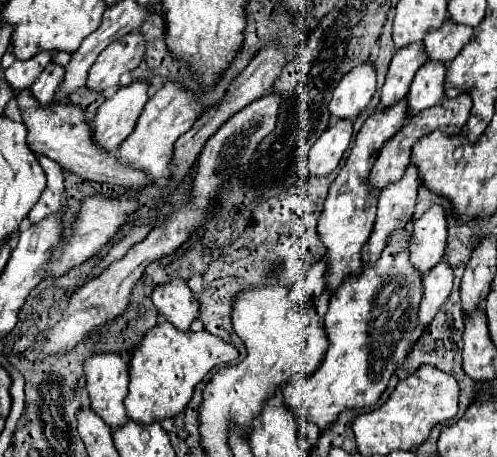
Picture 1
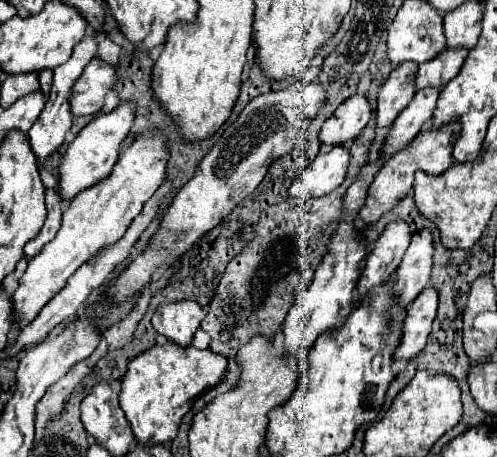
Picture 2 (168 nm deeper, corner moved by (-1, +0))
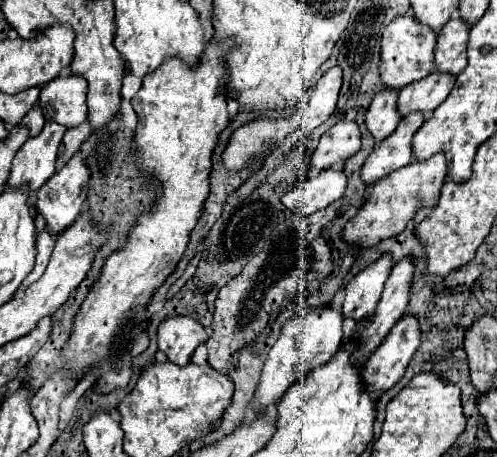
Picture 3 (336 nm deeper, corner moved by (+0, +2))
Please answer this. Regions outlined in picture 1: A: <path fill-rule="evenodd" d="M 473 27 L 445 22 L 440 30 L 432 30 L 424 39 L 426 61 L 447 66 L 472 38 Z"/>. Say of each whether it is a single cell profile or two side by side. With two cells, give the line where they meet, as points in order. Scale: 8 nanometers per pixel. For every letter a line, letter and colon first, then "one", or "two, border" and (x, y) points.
A: one

